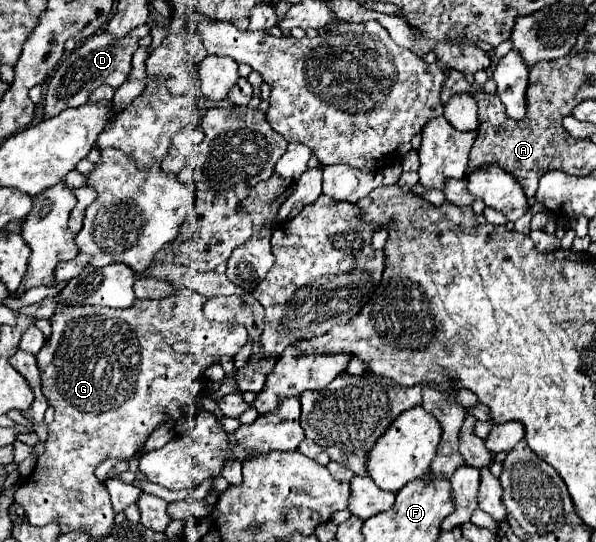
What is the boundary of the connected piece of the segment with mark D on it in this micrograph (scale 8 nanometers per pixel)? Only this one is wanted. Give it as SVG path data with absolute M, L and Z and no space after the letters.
M140 25L136 29L132 29L132 33L128 33L128 37L108 37L108 33L100 31L92 37L88 37L82 45L78 45L72 53L68 53L58 69L54 71L52 79L48 81L46 87L46 97L44 97L44 115L46 117L54 117L60 111L68 109L68 107L80 107L84 103L88 103L88 91L96 89L98 85L110 85L110 87L118 87L126 81L126 77L132 71L132 55L138 49L138 41L142 37L146 37L150 33L148 25Z

